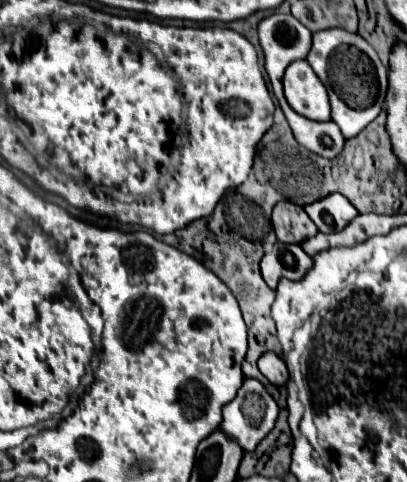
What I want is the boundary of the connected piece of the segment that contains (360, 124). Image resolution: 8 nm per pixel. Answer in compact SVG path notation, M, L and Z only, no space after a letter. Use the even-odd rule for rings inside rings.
M328 28L314 34L312 50L306 60L328 90L332 120L346 138L358 136L382 112L388 90L388 70L378 52L358 32L352 34L344 28Z

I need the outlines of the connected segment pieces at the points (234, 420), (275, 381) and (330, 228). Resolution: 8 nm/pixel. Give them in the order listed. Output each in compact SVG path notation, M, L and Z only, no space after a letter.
M244 380L236 398L224 406L224 418L218 430L224 432L230 440L234 440L244 452L252 452L258 446L258 442L274 428L276 416L278 416L278 406L266 392L266 388L258 380Z
M264 354L258 360L258 368L260 372L266 376L266 380L272 386L286 386L288 384L288 370L282 358L278 358L276 354Z
M330 194L314 204L304 206L304 210L324 234L344 230L358 216L358 210L342 194Z

